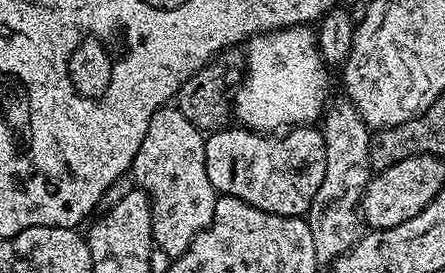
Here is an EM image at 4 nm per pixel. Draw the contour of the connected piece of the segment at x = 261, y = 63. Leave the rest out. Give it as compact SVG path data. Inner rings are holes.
M309 26L272 29L249 37L244 79L234 93L235 120L240 120L237 122L245 129L265 135L319 122L330 100L328 73L329 66L320 57L317 34Z

